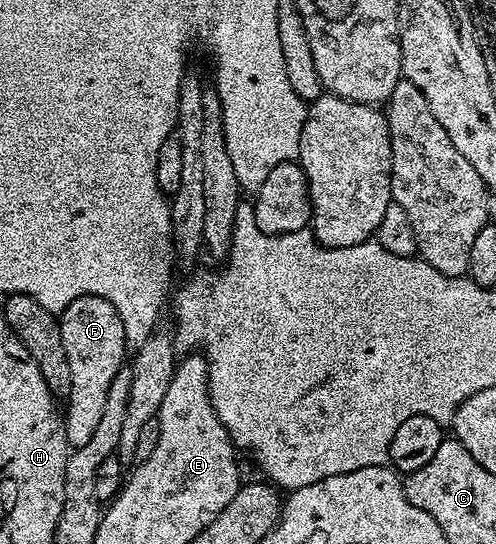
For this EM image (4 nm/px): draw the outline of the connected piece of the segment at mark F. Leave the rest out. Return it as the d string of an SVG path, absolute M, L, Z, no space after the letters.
M84 296L71 301L58 316L62 348L70 369L70 392L64 400L64 431L71 449L82 447L94 436L105 410L106 396L117 372L123 369L128 351L125 325L108 300Z

